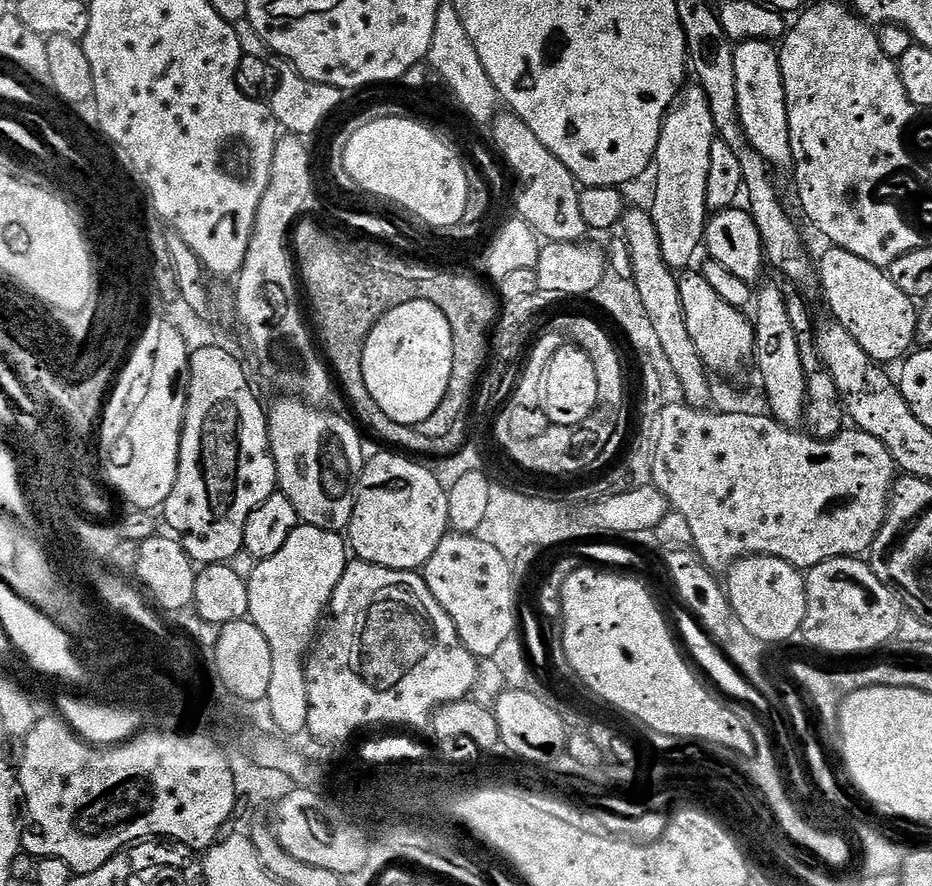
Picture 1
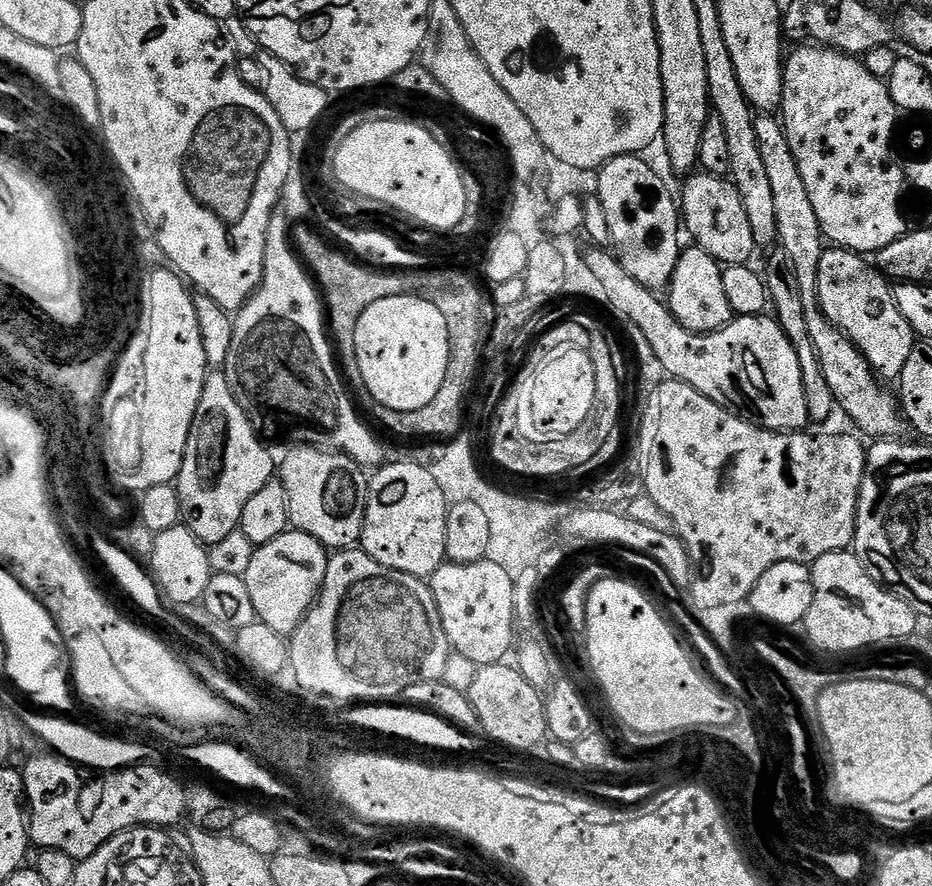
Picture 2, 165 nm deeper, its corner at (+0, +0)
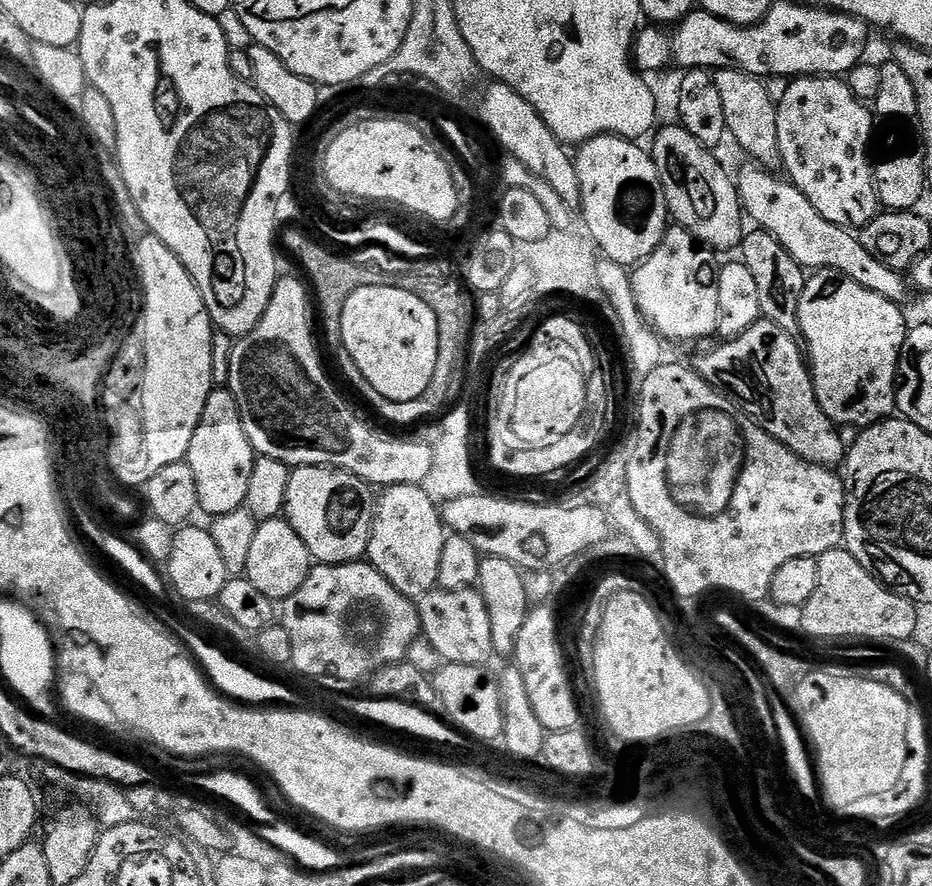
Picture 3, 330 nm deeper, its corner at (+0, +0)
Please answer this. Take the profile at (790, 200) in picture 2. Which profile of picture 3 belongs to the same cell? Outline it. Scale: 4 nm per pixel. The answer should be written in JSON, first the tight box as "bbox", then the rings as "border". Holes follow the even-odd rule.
{"bbox":[715,68,781,170],"border":[[[722,68],[715,73],[718,95],[722,97],[722,110],[726,113],[728,132],[736,139],[736,144],[749,156],[749,161],[769,170],[781,167],[780,147],[778,146],[777,101],[772,100],[763,79],[751,76],[737,68]]]}

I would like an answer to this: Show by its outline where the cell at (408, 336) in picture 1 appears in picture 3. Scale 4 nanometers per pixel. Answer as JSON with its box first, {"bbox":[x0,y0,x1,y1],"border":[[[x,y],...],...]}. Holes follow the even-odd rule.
{"bbox":[340,286,438,402],"border":[[[362,286],[346,298],[340,329],[342,342],[350,358],[354,358],[354,366],[362,370],[362,378],[382,394],[384,401],[410,402],[430,386],[434,366],[438,366],[438,318],[434,318],[434,310],[418,294],[394,286]]]}

